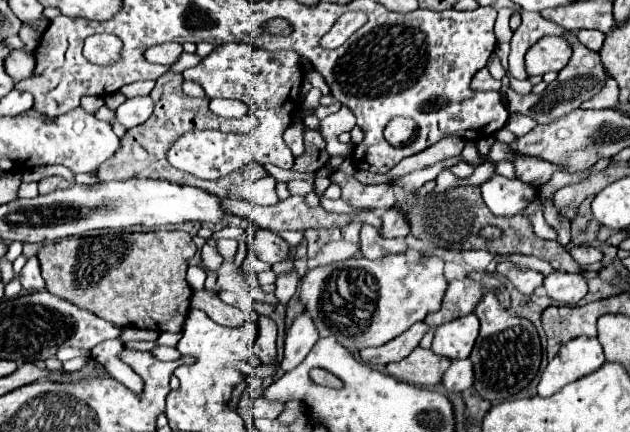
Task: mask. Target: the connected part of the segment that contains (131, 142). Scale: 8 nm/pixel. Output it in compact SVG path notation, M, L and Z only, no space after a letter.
M165 73L165 75L161 75L157 79L155 89L151 91L151 99L155 103L153 115L145 123L141 123L141 125L137 125L133 129L127 129L127 133L121 139L121 145L115 151L115 155L111 159L107 159L97 169L97 177L101 181L111 181L111 179L113 181L125 181L125 179L165 179L169 183L193 185L193 187L197 183L201 183L201 179L175 169L167 161L167 151L173 145L175 137L181 137L183 133L197 131L197 129L209 129L209 123L221 123L221 117L209 115L207 99L187 97L183 93L183 89L181 89L179 75L181 73Z

